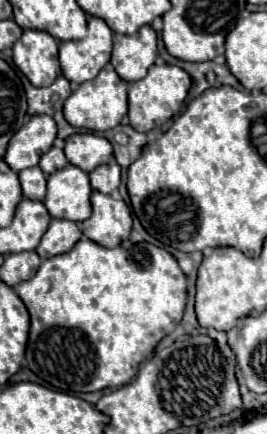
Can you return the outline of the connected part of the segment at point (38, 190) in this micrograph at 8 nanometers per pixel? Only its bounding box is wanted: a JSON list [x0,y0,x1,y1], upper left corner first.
[19,166,47,200]

